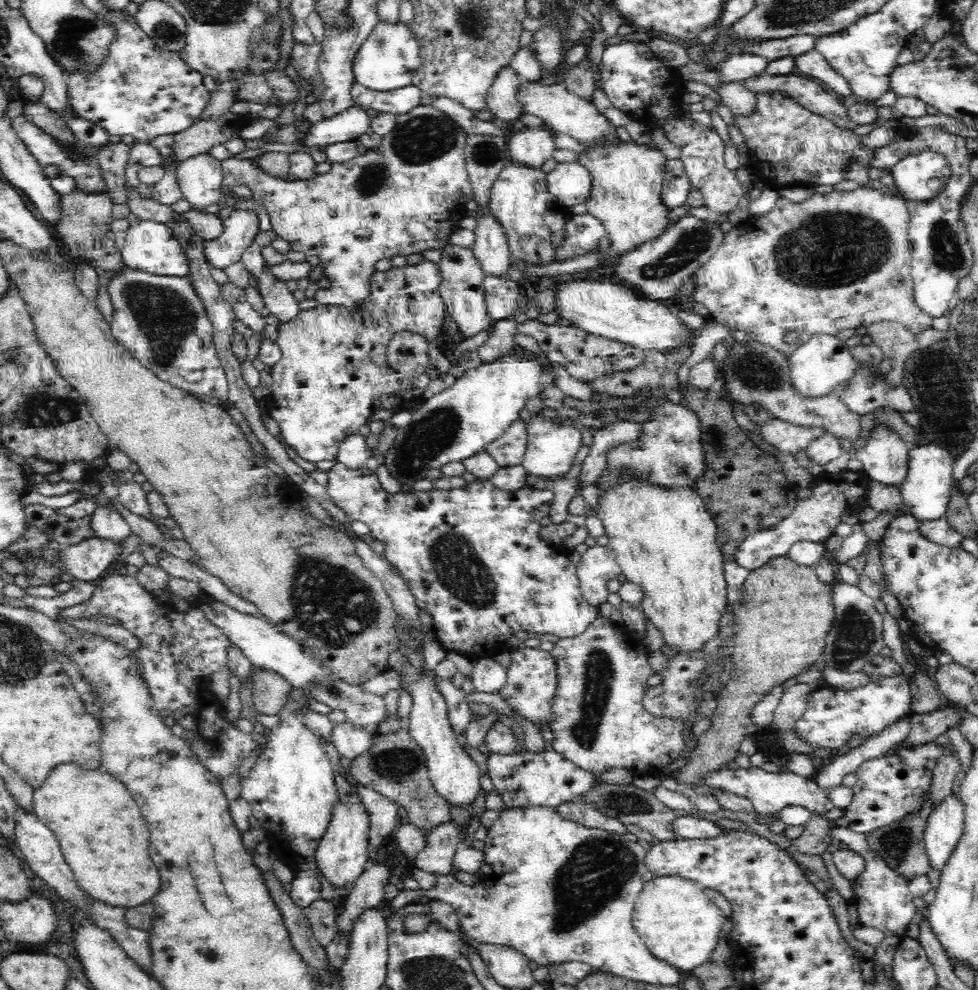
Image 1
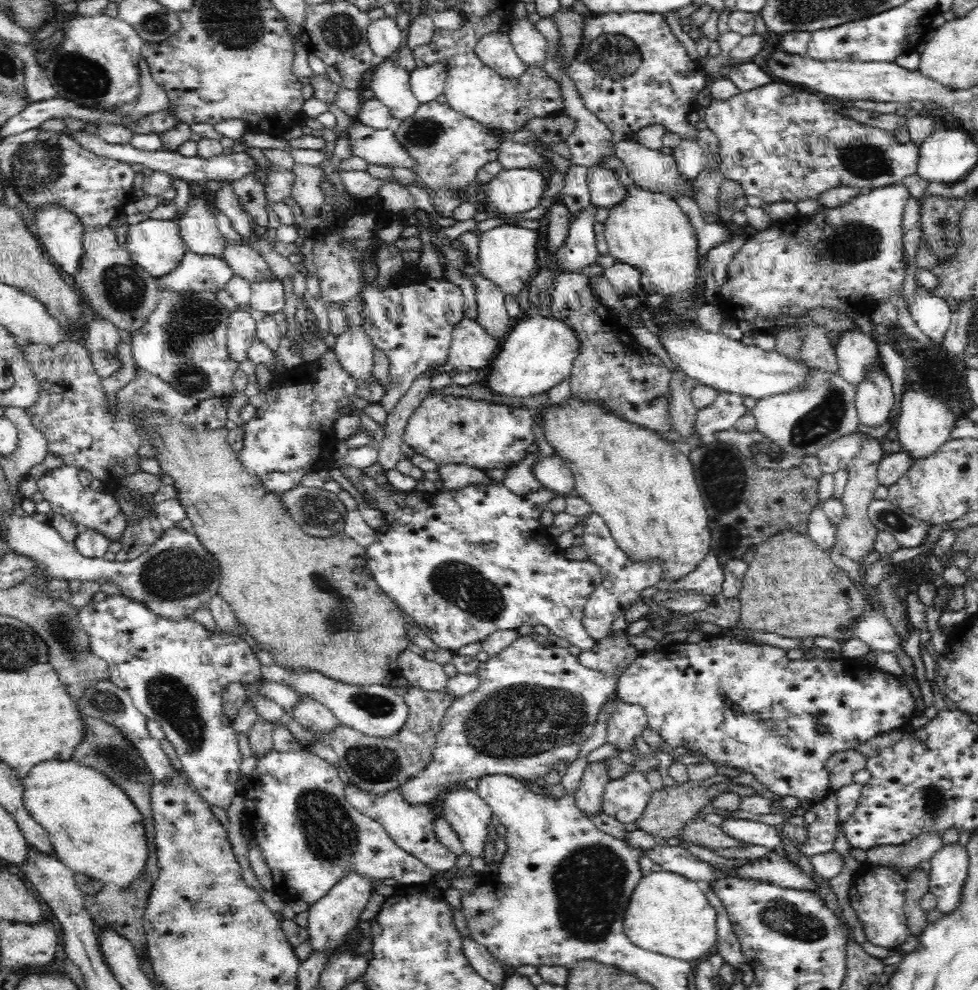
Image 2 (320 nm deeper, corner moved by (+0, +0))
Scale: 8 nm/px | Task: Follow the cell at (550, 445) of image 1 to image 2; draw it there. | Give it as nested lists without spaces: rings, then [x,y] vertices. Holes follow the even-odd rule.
[[[544,455],[540,462],[532,466],[532,473],[541,487],[548,488],[557,495],[569,495],[575,490],[575,478],[565,461],[559,455]]]

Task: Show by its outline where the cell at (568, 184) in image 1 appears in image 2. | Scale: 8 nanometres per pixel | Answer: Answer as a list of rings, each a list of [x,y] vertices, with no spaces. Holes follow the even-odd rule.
[[[594,166],[588,168],[587,176],[592,205],[612,208],[625,198],[626,185],[616,179],[614,169]]]

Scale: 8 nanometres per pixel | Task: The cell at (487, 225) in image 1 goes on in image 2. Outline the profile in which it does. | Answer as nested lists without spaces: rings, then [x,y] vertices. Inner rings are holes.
[[[471,272],[470,277],[476,290],[476,320],[492,338],[502,342],[515,322],[505,307],[506,295],[481,274]]]

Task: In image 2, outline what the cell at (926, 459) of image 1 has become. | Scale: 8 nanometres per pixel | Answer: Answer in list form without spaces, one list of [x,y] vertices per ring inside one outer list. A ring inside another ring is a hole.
[[[908,389],[901,398],[901,411],[897,421],[897,430],[900,446],[914,462],[928,458],[945,442],[951,439],[951,432],[955,425],[955,416],[948,402],[936,398],[924,391]]]

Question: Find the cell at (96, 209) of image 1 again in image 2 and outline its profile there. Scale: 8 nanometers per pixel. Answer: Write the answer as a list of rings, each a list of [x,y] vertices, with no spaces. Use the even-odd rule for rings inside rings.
[[[108,224],[84,228],[82,246],[84,255],[74,281],[89,304],[91,317],[105,318],[118,330],[134,334],[146,324],[158,304],[160,288],[156,278],[129,258],[128,252],[116,242],[114,229]]]

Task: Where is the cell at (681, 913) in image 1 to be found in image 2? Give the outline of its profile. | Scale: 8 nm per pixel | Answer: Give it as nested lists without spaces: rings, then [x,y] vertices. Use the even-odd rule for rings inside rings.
[[[651,871],[644,874],[631,894],[623,927],[632,944],[690,962],[702,959],[708,950],[716,947],[716,916],[701,883],[673,872]]]

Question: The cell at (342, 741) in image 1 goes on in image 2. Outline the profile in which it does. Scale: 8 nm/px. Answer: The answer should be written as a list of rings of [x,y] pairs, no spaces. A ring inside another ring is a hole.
[[[297,693],[297,695],[299,703],[294,705],[292,716],[302,726],[312,730],[312,733],[328,734],[332,732],[333,728],[336,728],[336,725],[340,725],[329,708],[304,696],[304,693]]]

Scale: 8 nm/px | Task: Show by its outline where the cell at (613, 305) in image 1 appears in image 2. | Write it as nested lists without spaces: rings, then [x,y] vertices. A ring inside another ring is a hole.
[[[674,322],[674,328],[662,328],[660,326],[660,342],[670,354],[671,360],[678,364],[678,368],[690,378],[707,384],[719,391],[750,396],[750,398],[766,398],[780,392],[792,392],[800,388],[800,384],[812,374],[812,367],[807,367],[798,361],[776,351],[764,351],[758,346],[746,345],[742,341],[730,339],[725,334],[706,331],[698,325],[680,324]]]

